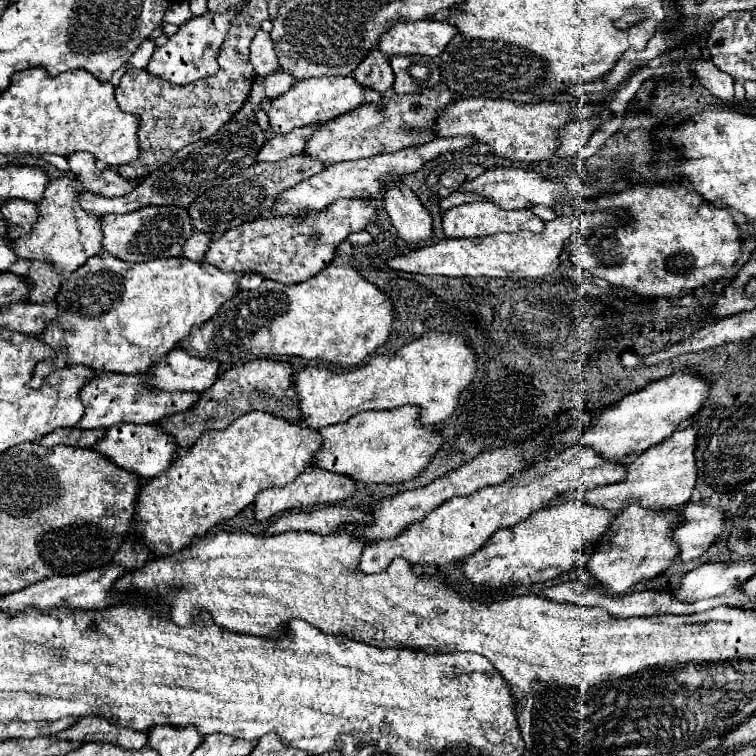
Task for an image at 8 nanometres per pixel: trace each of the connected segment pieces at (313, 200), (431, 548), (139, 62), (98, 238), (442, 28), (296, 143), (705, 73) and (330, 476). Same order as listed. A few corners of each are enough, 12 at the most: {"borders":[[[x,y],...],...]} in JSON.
{"borders":[[[450,139],[344,161],[278,195],[274,217],[306,217],[340,197],[370,199],[418,171]],[[570,445],[436,507],[368,545],[392,559],[446,565],[564,493],[624,481],[626,465]],[[146,39],[130,57],[130,69],[144,69],[152,57],[154,41]],[[70,177],[52,179],[20,259],[72,273],[102,249]],[[446,21],[390,27],[378,43],[386,57],[436,57],[456,35]],[[298,127],[264,143],[256,161],[302,155],[318,127]],[[708,59],[690,71],[716,97],[734,99],[734,79]],[[316,467],[254,499],[256,521],[356,493],[344,475]]]}

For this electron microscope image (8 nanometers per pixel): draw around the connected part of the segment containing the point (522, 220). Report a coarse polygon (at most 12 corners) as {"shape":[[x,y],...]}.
{"shape":[[476,201],[442,215],[444,235],[488,237],[524,229],[544,221],[530,209],[504,211]]}

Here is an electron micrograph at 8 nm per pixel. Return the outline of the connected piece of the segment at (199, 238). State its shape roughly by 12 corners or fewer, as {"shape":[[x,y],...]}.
{"shape":[[194,233],[180,257],[202,261],[210,235]]}

